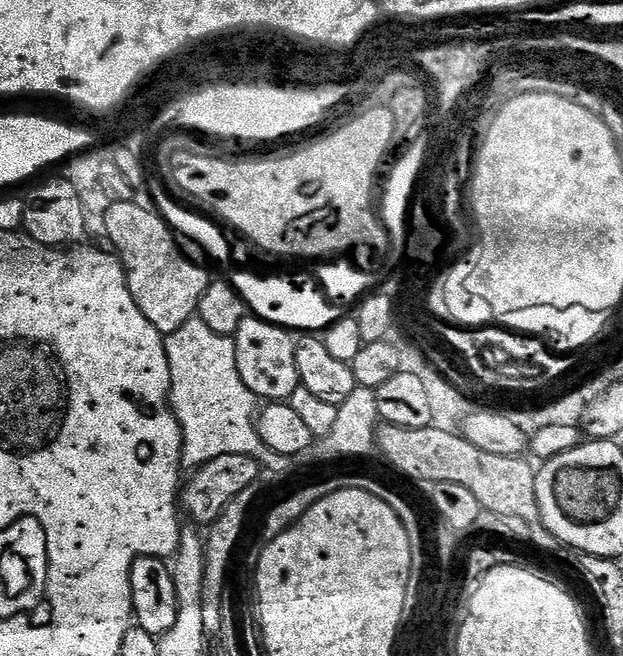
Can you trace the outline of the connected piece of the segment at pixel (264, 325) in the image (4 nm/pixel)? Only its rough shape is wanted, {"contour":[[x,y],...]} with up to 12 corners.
{"contour":[[248,314],[234,339],[242,382],[261,401],[300,386],[297,337]]}

